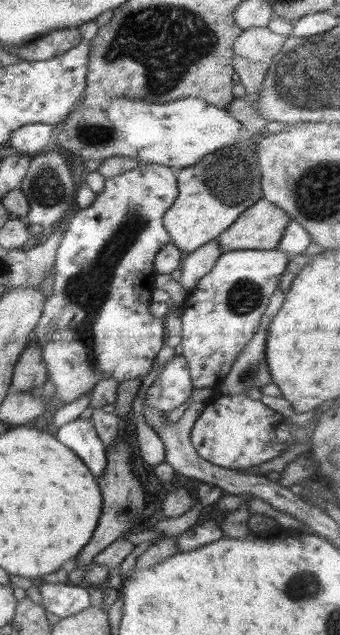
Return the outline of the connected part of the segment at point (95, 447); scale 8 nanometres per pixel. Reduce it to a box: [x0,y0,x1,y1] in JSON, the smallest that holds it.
[56,414,108,478]

